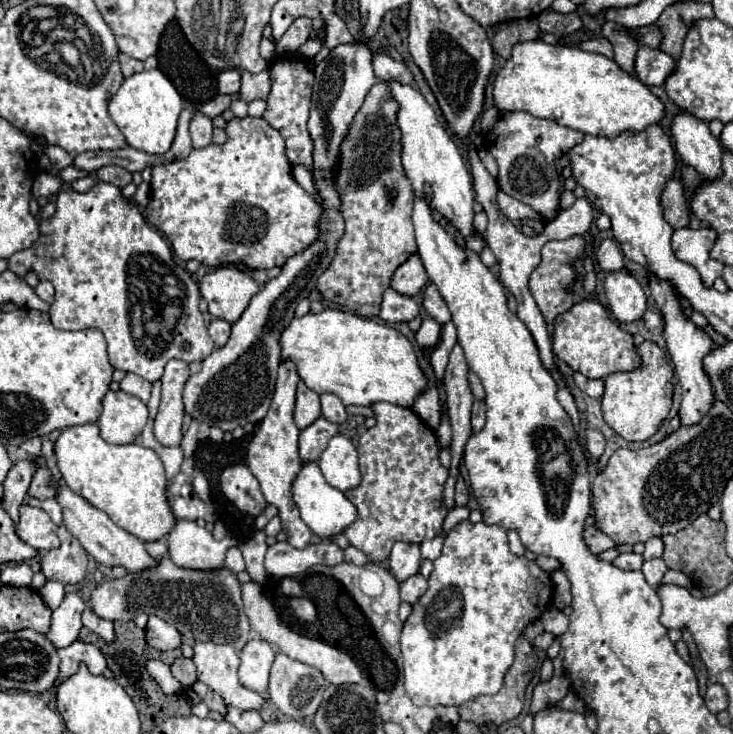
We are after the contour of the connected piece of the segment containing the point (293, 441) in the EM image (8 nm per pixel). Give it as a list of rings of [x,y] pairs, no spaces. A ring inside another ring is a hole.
[[[290,359],[280,361],[274,399],[272,399],[272,405],[270,405],[268,415],[258,425],[254,437],[252,437],[250,445],[248,445],[246,465],[250,467],[252,475],[258,479],[260,489],[264,493],[264,499],[278,507],[278,517],[282,519],[282,529],[288,535],[288,543],[294,545],[294,547],[298,547],[298,549],[304,549],[310,543],[312,533],[306,527],[306,523],[300,519],[298,507],[292,501],[292,483],[294,483],[296,475],[302,469],[302,463],[300,463],[300,457],[298,457],[298,433],[300,433],[300,429],[292,421],[298,379],[300,377],[298,377],[296,365]]]

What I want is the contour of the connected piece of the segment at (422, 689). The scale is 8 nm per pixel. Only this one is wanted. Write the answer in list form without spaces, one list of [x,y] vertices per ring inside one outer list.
[[[470,521],[458,523],[446,535],[442,555],[434,561],[434,571],[428,577],[428,591],[412,605],[412,613],[404,621],[404,629],[402,629],[402,637],[400,637],[400,649],[402,649],[402,657],[404,657],[404,675],[406,675],[404,689],[406,689],[408,697],[412,699],[412,703],[414,705],[430,705],[430,707],[436,707],[436,705],[462,705],[462,703],[470,701],[470,697],[498,693],[498,689],[504,683],[506,671],[514,663],[514,643],[516,643],[516,639],[520,637],[522,629],[528,623],[540,619],[544,609],[550,605],[550,597],[552,597],[552,581],[550,581],[548,573],[544,569],[540,569],[536,565],[536,561],[528,561],[526,557],[518,557],[508,549],[506,529],[502,529],[500,525],[486,525],[486,523],[470,523]]]

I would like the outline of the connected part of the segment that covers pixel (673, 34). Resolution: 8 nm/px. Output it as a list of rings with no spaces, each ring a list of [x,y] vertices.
[[[674,3],[666,7],[662,17],[656,21],[656,25],[662,29],[662,45],[660,49],[674,59],[680,57],[682,53],[682,43],[690,27],[698,19],[712,19],[714,11],[710,3]]]

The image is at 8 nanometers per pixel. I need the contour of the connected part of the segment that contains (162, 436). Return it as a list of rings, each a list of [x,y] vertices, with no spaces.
[[[168,361],[162,375],[162,399],[160,409],[154,419],[154,437],[164,447],[180,445],[182,441],[182,419],[184,419],[184,403],[182,389],[190,377],[188,363],[184,361]]]

